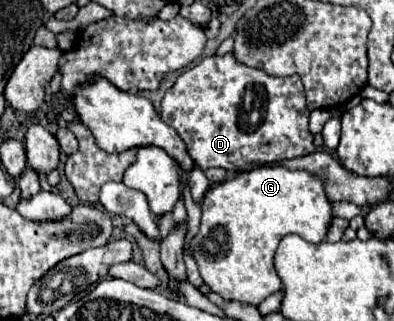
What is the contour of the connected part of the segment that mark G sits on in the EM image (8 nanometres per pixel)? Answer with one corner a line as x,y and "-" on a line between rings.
282,165
258,167
248,173
238,173
224,183
218,183
208,189
202,201
202,223
198,235
192,239
192,255
198,261
202,279
210,285
214,293
224,299
242,301
250,305
260,305
268,295
282,289
280,275
274,267
276,245
290,235
296,233
306,241
324,241
328,233
328,225
332,223
332,203
324,193
322,181
308,171
290,171

